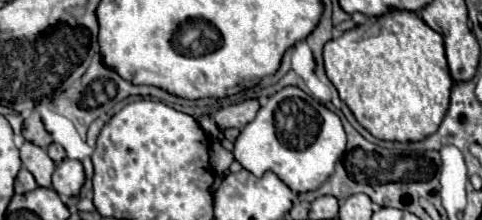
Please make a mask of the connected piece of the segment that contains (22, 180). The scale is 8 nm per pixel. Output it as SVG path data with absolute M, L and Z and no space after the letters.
M20 168L18 176L16 176L16 194L26 194L30 190L34 190L38 184L34 180L34 176L26 170L26 168Z

